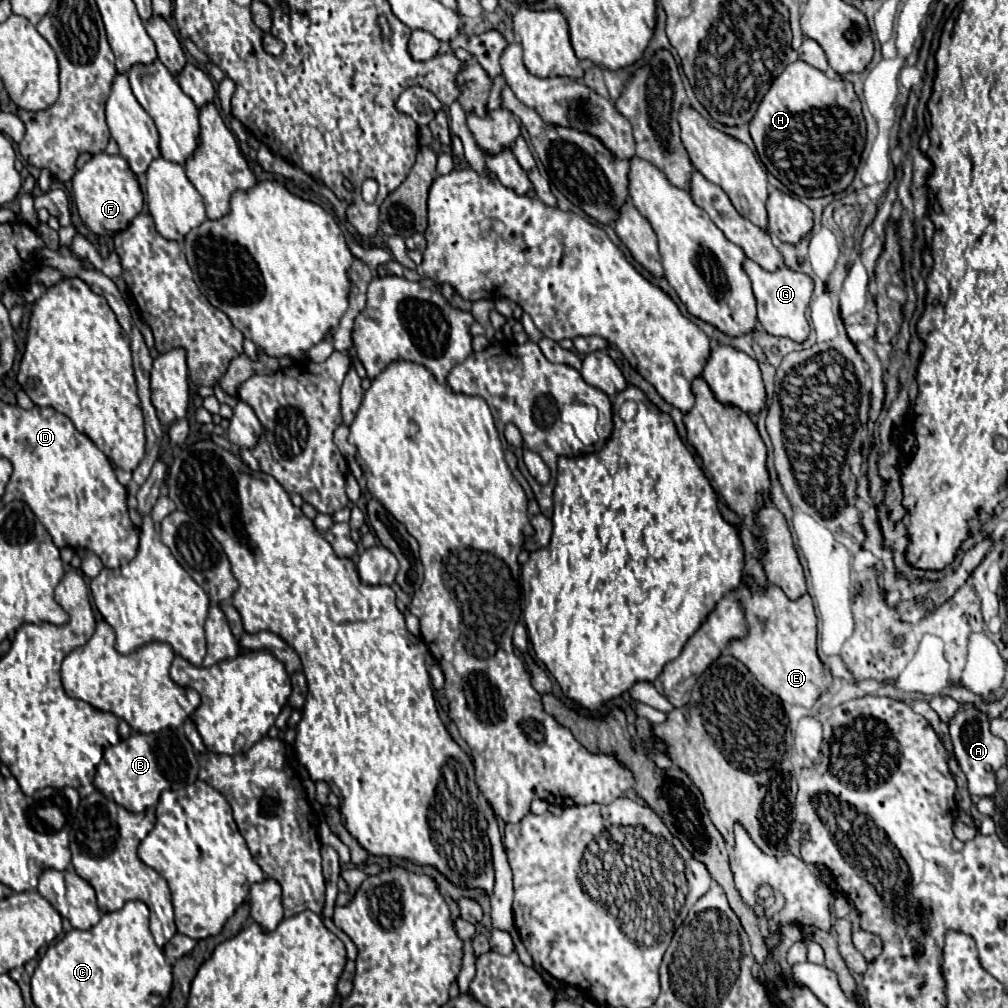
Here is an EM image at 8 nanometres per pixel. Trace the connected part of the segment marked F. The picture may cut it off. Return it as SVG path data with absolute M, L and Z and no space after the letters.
M107 152L95 154L81 170L77 170L73 176L73 200L85 226L99 236L121 232L143 208L143 194L129 162L123 156L109 156Z

